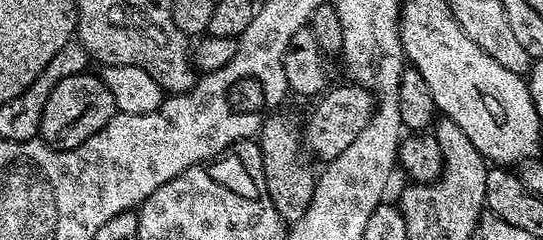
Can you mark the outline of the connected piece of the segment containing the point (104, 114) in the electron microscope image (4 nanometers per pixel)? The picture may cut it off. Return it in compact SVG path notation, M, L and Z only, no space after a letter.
M96 73L67 76L59 80L59 84L55 84L55 88L51 90L51 96L47 96L47 108L43 108L40 141L55 150L74 150L79 148L79 144L95 136L95 132L106 126L116 113L118 108L115 100Z

